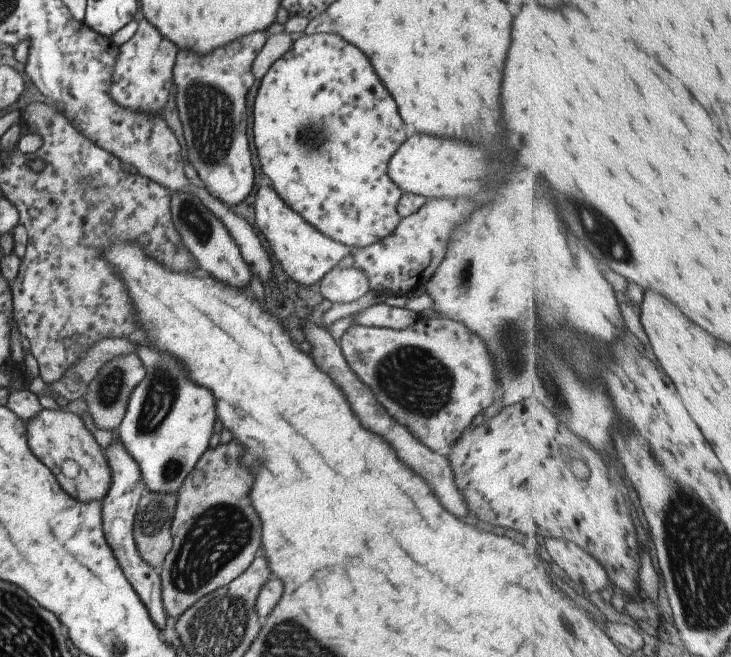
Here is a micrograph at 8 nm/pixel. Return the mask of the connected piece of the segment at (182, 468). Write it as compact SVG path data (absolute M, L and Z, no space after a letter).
M142 344L138 348L148 378L132 392L126 415L118 428L119 440L129 456L138 464L146 489L154 493L179 495L179 491L195 470L198 460L208 452L214 434L214 398L212 392L186 380L180 364L164 352L156 352Z

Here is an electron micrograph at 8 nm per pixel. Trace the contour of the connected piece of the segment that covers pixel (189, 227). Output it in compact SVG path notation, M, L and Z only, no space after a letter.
M189 191L172 192L172 220L176 222L176 230L182 238L182 244L190 250L190 254L200 262L200 268L216 276L218 280L228 280L232 286L244 286L250 280L250 270L244 261L238 244L231 237L226 226L209 211L207 205L198 196Z

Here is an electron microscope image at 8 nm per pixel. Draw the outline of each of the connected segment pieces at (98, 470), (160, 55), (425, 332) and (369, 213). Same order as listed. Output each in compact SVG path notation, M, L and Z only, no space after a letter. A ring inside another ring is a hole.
M43 409L37 416L27 422L27 438L34 456L44 460L56 472L60 486L80 500L98 499L102 501L111 486L111 467L104 450L98 445L95 437L86 429L82 418L76 414L56 409ZM64 462L76 462L74 470L64 472Z
M145 19L139 22L136 33L119 47L109 85L109 98L122 109L144 115L163 115L174 85L173 69L178 49L170 40L164 39Z
M418 316L415 324L399 330L354 324L344 332L338 344L348 366L376 394L378 402L390 412L390 416L406 426L414 438L418 438L430 450L445 453L458 441L460 434L472 424L474 418L492 404L492 398L498 392L492 356L484 340L472 334L460 322Z
M335 33L305 35L293 42L290 50L272 64L261 81L262 84L260 84L254 104L254 143L267 183L280 196L280 199L313 228L331 240L350 248L373 245L393 233L402 220L398 215L397 205L403 192L388 177L387 167L396 150L408 139L408 136L406 136L406 124L402 122L402 118L396 110L396 102L392 102L392 98L388 96L372 62L364 56L364 52Z

